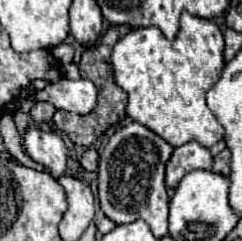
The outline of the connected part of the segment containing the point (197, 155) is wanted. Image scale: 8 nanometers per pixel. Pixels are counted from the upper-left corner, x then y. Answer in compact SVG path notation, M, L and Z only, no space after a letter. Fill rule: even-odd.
M186 142L184 146L174 148L168 164L166 164L166 186L176 188L180 180L192 170L210 170L212 154L208 148L198 142Z

